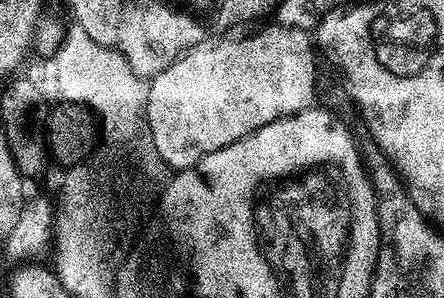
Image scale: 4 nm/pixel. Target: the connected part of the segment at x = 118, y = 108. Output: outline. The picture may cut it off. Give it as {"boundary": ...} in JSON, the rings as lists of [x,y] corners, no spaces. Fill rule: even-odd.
{"boundary":[[[73,23],[64,30],[62,42],[51,58],[37,59],[27,72],[20,76],[24,86],[29,87],[39,105],[56,103],[74,103],[86,105],[96,115],[101,129],[109,129],[111,135],[119,141],[129,141],[131,137],[139,137],[143,131],[143,110],[147,109],[147,96],[150,95],[149,81],[137,77],[130,65],[114,49],[105,49],[95,44],[87,31]]]}

